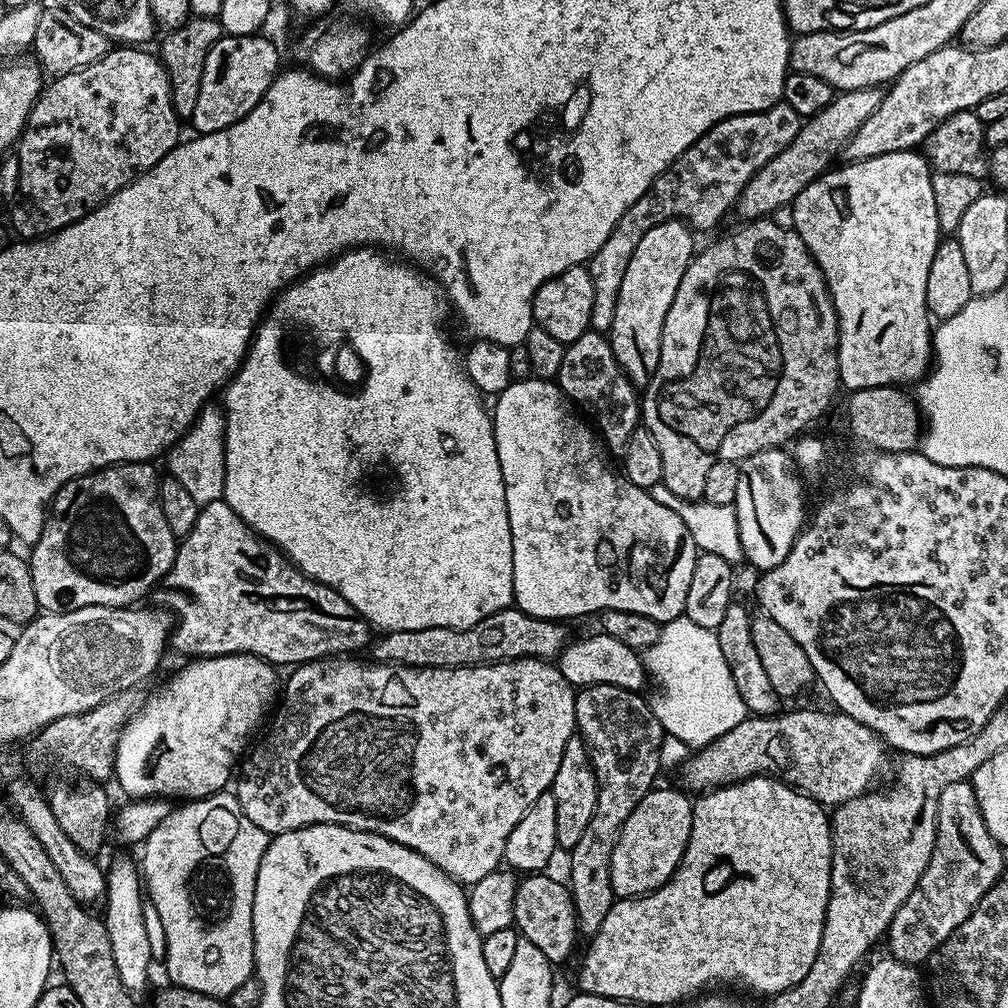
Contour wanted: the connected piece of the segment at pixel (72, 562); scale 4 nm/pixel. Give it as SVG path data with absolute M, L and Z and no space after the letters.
M148 462L143 464L111 464L108 468L100 468L97 472L87 472L84 476L74 478L58 490L58 494L53 498L50 511L44 521L42 534L38 538L38 542L31 545L30 548L30 552L32 552L30 567L32 569L34 594L37 595L36 603L45 613L69 612L86 606L126 608L143 601L140 599L152 587L155 589L163 581L176 557L178 537L170 530L170 526L166 526L166 514L162 514L162 506L160 505L160 480L152 467L153 465Z

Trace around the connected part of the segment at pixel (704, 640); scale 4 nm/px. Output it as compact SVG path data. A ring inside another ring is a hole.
M687 618L672 620L661 627L658 642L644 649L642 653L644 666L649 677L656 679L660 693L651 697L652 713L669 737L672 736L680 744L685 744L688 750L704 748L710 742L722 738L726 730L734 730L738 722L747 720L750 713L746 702L742 702L742 694L738 694L738 686L734 686L734 674L730 674L730 666L722 654L722 646L718 646L715 631L698 626Z

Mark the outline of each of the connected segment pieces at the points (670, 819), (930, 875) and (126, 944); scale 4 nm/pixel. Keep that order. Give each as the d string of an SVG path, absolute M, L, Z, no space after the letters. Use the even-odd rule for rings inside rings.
M653 787L642 798L642 802L634 806L634 814L626 818L622 830L616 836L614 854L610 854L610 886L613 897L627 898L657 892L682 862L686 842L690 842L694 800L679 787L660 787Z
M963 780L954 782L954 786L946 786L946 790L942 790L942 798L938 798L934 854L918 886L914 886L910 898L906 898L898 914L894 914L886 933L891 959L913 966L928 961L934 950L938 950L938 946L946 942L962 922L966 922L990 886L998 882L1006 870L1004 856L1005 849L994 842L994 838L990 838L990 830L986 830L971 783Z
M116 860L106 868L106 890L102 901L102 919L106 934L110 938L110 950L114 954L114 966L122 986L128 992L139 994L148 988L148 967L154 964L150 952L149 939L146 938L143 904L146 892L142 887L142 872L132 860Z

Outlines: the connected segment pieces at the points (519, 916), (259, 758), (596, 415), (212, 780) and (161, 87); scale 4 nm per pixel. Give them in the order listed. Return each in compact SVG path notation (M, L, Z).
M528 874L516 885L514 898L514 927L523 939L534 942L553 965L560 963L576 948L576 911L572 889L563 879L555 880L549 874Z
M533 656L461 668L408 668L404 664L382 664L356 659L360 658L311 660L308 664L293 667L289 671L292 673L285 684L283 681L282 695L271 717L272 725L271 720L267 725L269 728L264 741L243 757L234 776L234 795L242 806L242 814L246 814L246 818L250 818L258 830L272 836L315 824L337 824L359 832L373 832L422 854L422 858L434 862L434 866L438 866L461 885L477 884L486 878L486 874L501 867L510 830L522 822L526 810L538 802L540 795L551 789L554 774L558 774L558 762L562 762L562 754L566 750L566 742L576 732L577 689L566 682L566 678L562 678L555 663Z
M589 330L565 347L558 383L565 397L590 421L605 449L623 454L630 434L641 427L642 400L636 385L630 382L622 366L618 366L612 343L605 333Z
M235 652L229 656L192 658L185 664L188 665L169 682L168 688L154 693L149 700L147 697L137 712L128 719L127 726L120 731L116 743L114 780L115 783L120 783L125 797L181 796L181 801L187 802L202 800L206 796L215 796L217 792L225 791L233 779L238 761L249 747L248 735L260 723L265 723L266 717L277 703L277 669L260 656L251 656L249 652Z
M140 46L113 47L98 62L55 77L41 91L14 152L20 160L20 173L10 224L15 235L20 235L17 237L39 240L78 222L181 143L182 120L176 115L168 71L155 51L144 51L148 50Z

